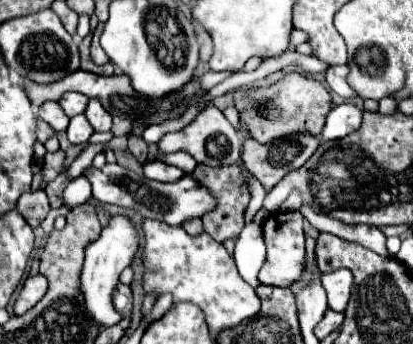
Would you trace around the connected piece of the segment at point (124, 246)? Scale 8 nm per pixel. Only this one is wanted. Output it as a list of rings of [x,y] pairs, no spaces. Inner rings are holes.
[[[124,216],[110,218],[110,222],[102,230],[100,238],[86,248],[86,260],[84,260],[82,274],[80,274],[80,292],[84,298],[84,306],[86,306],[88,314],[92,316],[92,320],[98,324],[98,328],[110,328],[122,320],[122,316],[116,312],[116,308],[112,304],[112,292],[118,284],[120,272],[126,266],[130,266],[130,262],[136,254],[136,248],[138,248],[138,234],[136,234],[132,222]]]

